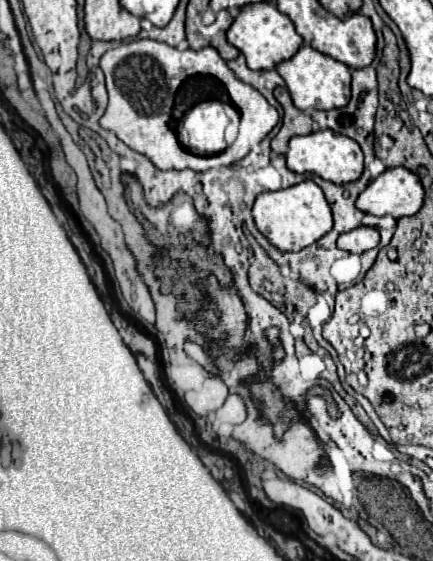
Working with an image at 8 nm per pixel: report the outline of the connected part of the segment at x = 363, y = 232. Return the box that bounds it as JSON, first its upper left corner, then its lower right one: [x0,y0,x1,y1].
[336,225,380,255]

